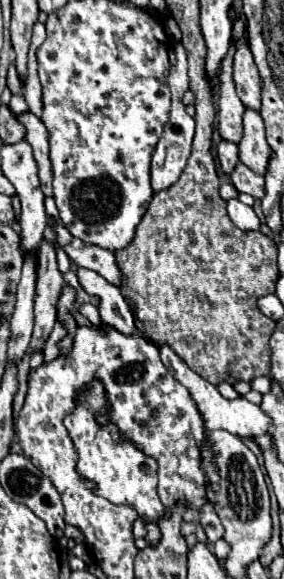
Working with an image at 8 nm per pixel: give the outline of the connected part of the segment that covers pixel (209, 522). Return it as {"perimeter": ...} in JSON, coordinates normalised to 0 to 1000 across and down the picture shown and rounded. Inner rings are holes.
{"perimeter":[[[725,864],[725,870],[718,870],[697,884],[704,884],[704,905],[711,905],[711,912],[718,912],[725,926],[732,926],[732,936],[754,940],[754,936],[775,933],[782,922],[789,922],[789,908],[782,908],[775,891],[761,888],[754,867]]]}

